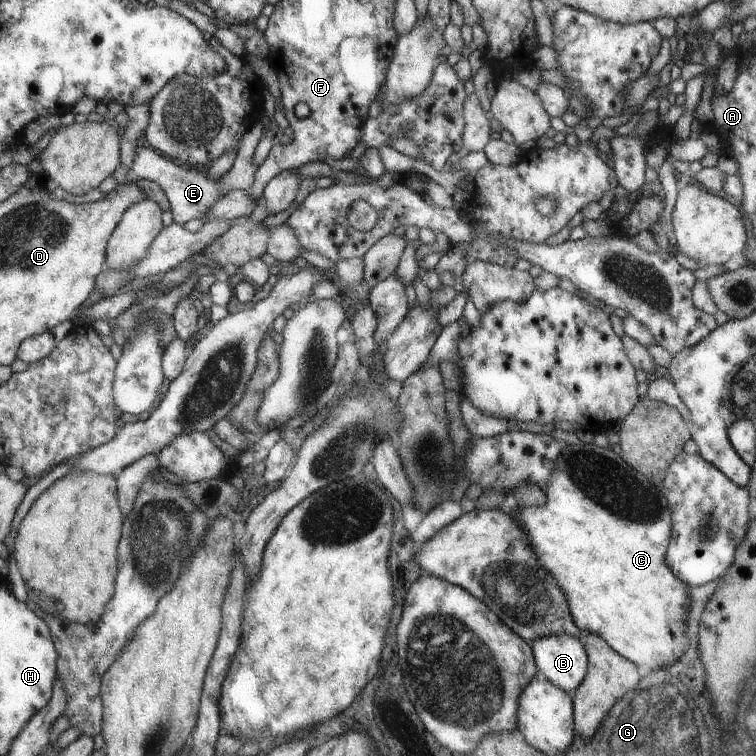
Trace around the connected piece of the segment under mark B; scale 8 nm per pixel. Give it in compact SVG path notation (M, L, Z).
M553 634L530 643L542 678L572 697L587 674L588 655L583 644L567 634Z

